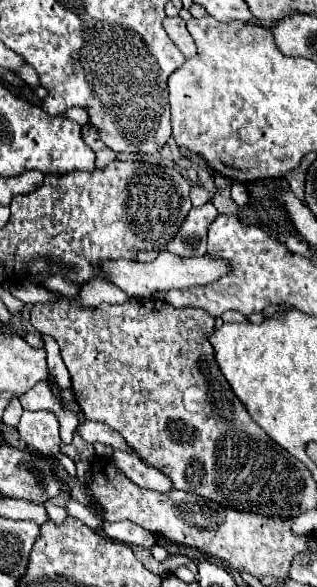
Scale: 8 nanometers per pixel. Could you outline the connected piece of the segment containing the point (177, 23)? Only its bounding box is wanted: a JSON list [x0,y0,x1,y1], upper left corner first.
[164,17,196,57]

